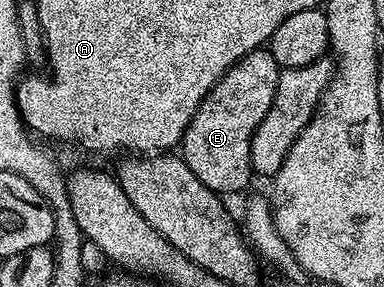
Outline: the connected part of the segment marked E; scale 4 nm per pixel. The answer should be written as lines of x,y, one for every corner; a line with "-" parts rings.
267,47
250,51
224,72
198,107
194,119
190,119
184,132
182,156
190,171
214,192
221,195
240,193
247,187
248,180
253,180
250,143
254,131
262,119
266,119
270,103
274,103
280,70

